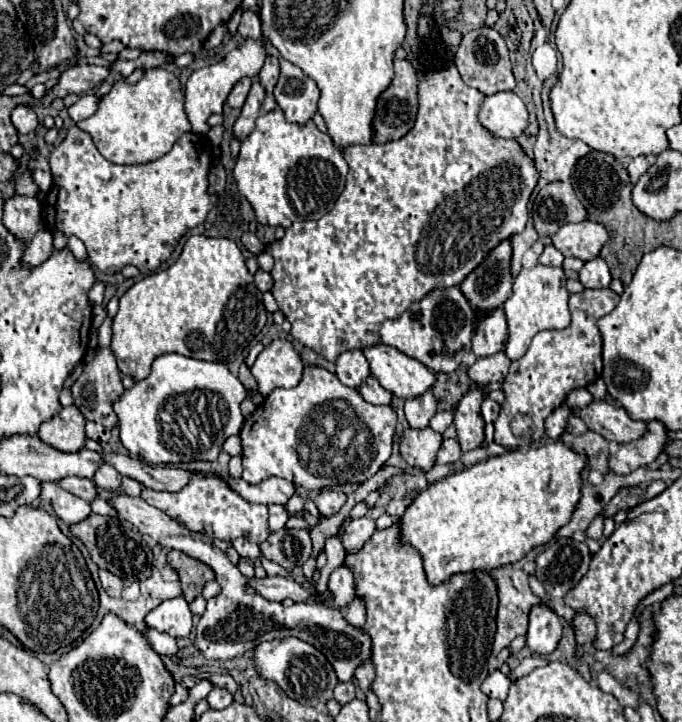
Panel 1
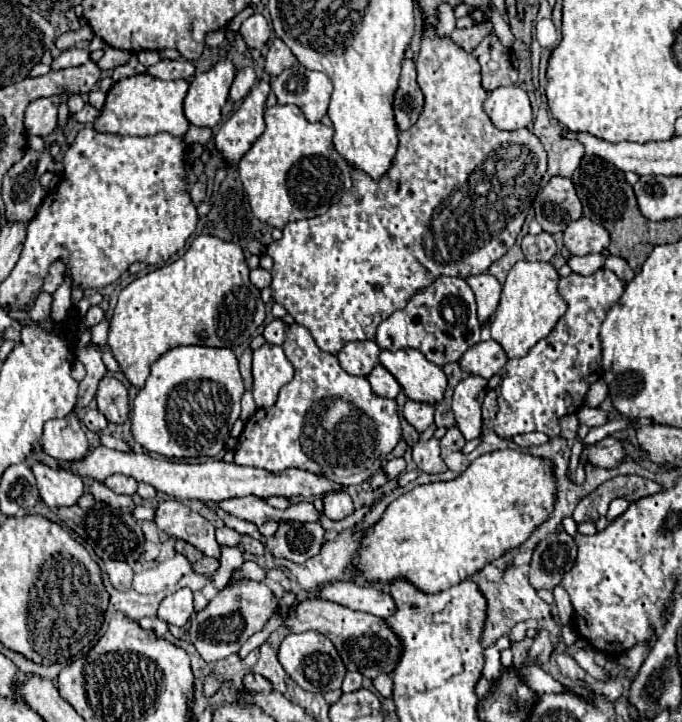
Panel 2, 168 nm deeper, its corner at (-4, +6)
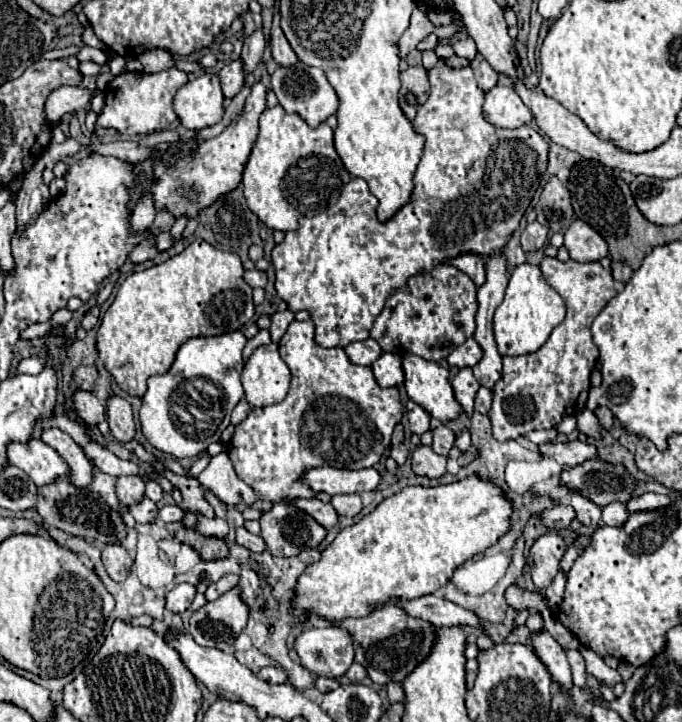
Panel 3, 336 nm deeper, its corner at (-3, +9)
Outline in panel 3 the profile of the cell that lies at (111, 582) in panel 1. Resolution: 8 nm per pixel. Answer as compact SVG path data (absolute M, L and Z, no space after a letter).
M106 545L106 549L102 551L102 561L114 581L124 581L130 575L132 559L122 545Z

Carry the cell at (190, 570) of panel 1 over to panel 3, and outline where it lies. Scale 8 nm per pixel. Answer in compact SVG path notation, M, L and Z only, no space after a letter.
M182 527L176 533L176 537L182 543L194 547L202 555L202 559L206 559L206 561L210 561L210 559L226 559L226 555L228 555L228 545L224 543L224 539L204 537L204 535L200 535L200 533L196 533L194 529L188 529L188 527Z

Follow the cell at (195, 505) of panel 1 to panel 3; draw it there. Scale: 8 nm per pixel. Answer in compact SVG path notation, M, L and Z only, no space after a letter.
M296 499L292 501L300 509L304 509L308 515L312 515L324 529L332 529L338 523L338 513L330 503L324 503L320 499Z

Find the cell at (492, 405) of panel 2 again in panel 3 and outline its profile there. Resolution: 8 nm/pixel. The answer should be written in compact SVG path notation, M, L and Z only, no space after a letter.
M480 387L476 393L476 399L474 399L474 409L478 413L486 415L490 411L490 405L492 405L492 391L486 387Z

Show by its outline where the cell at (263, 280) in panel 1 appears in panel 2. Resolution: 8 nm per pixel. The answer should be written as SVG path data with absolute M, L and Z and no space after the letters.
M255 268L251 270L251 282L257 286L257 288L265 288L271 284L271 274L263 268Z

